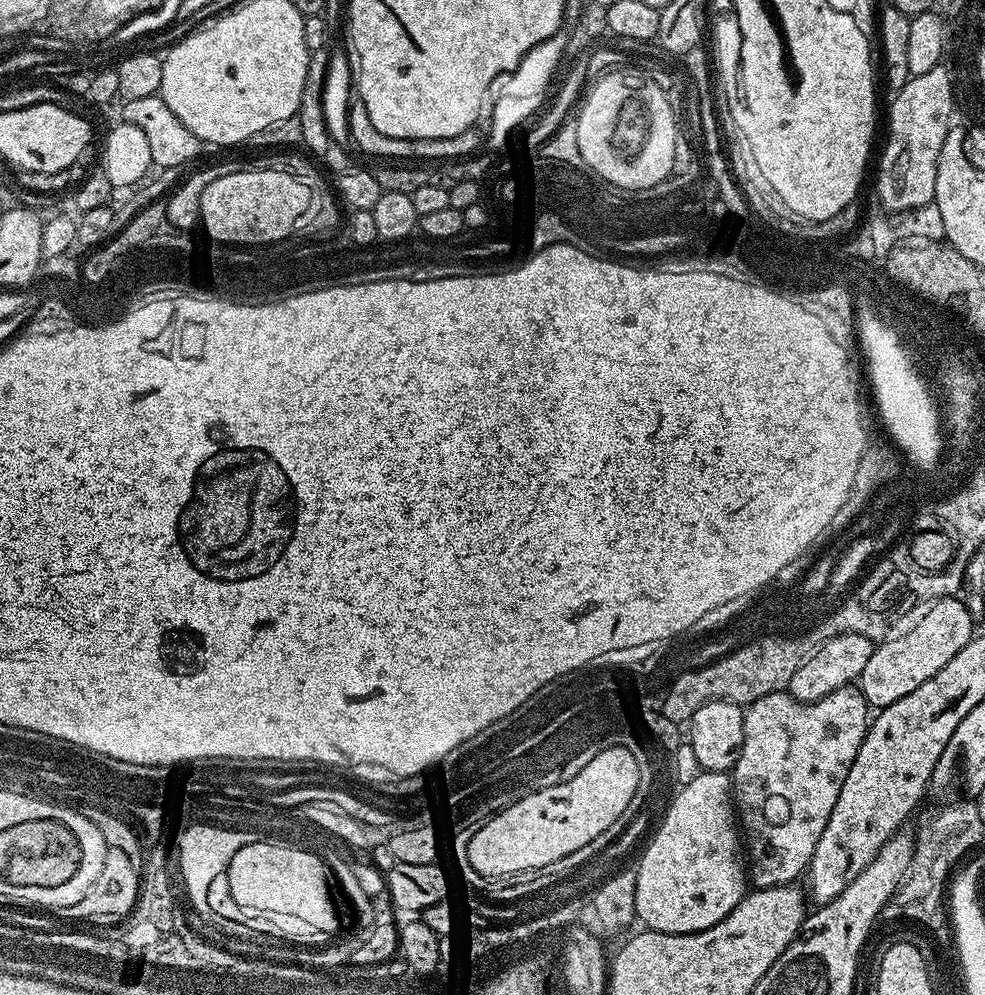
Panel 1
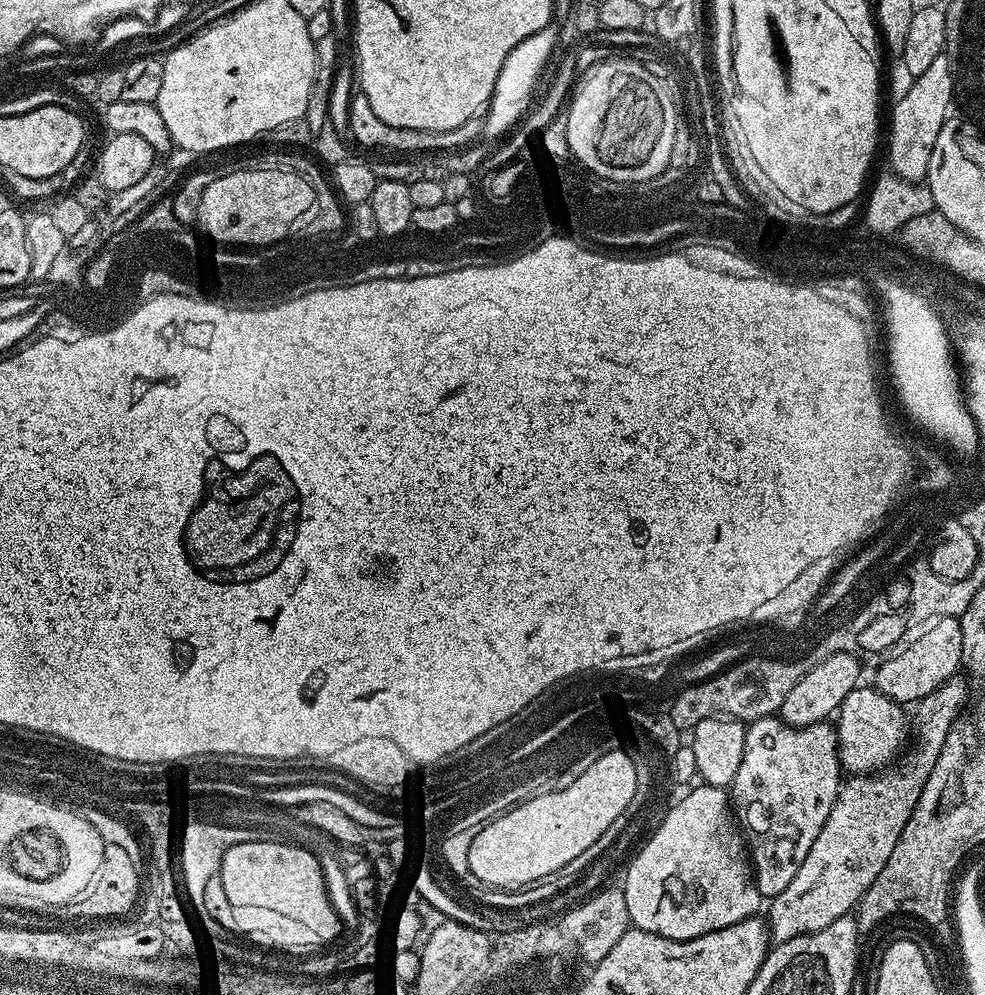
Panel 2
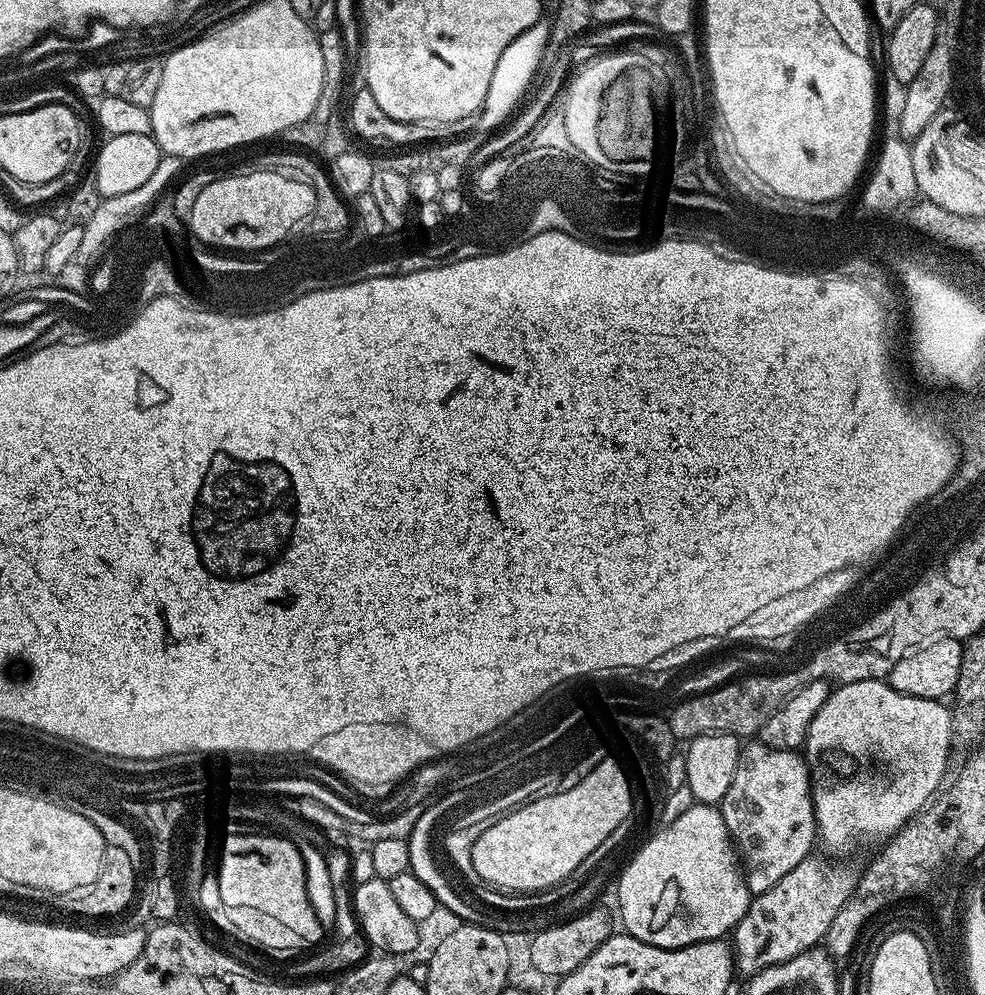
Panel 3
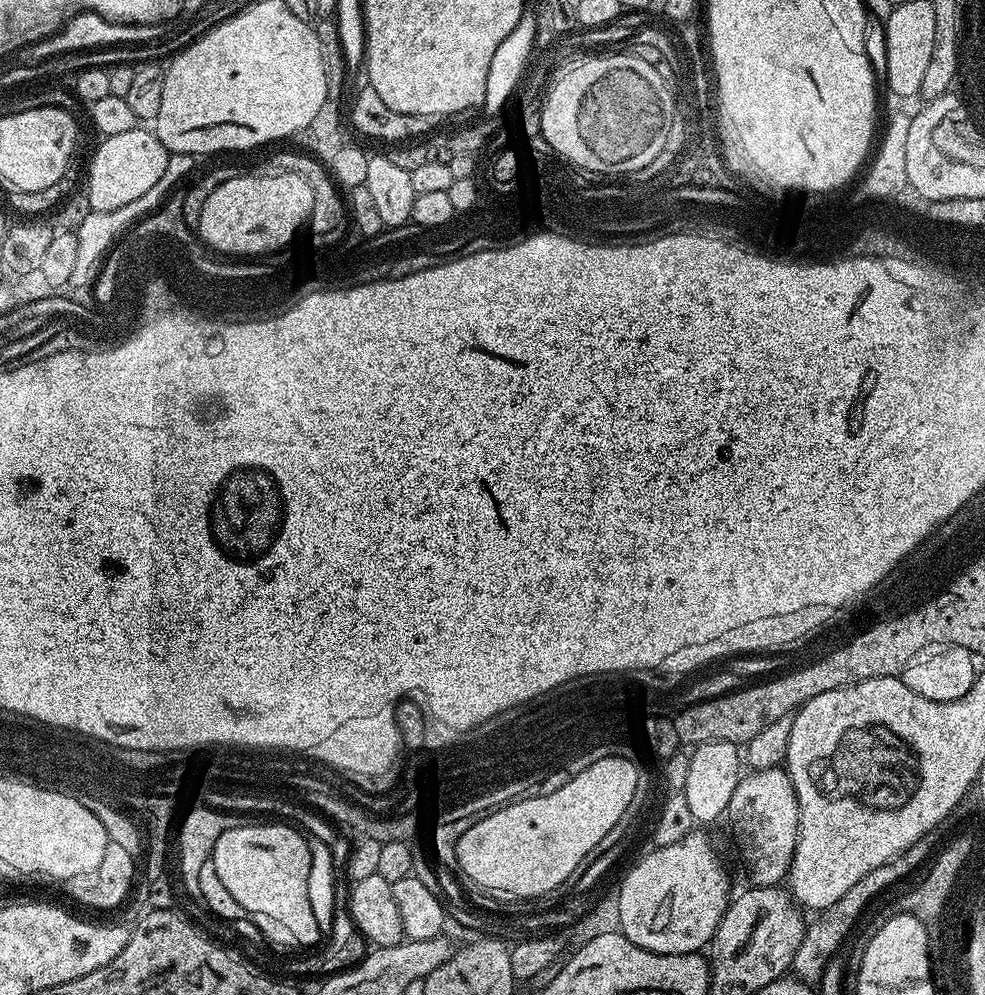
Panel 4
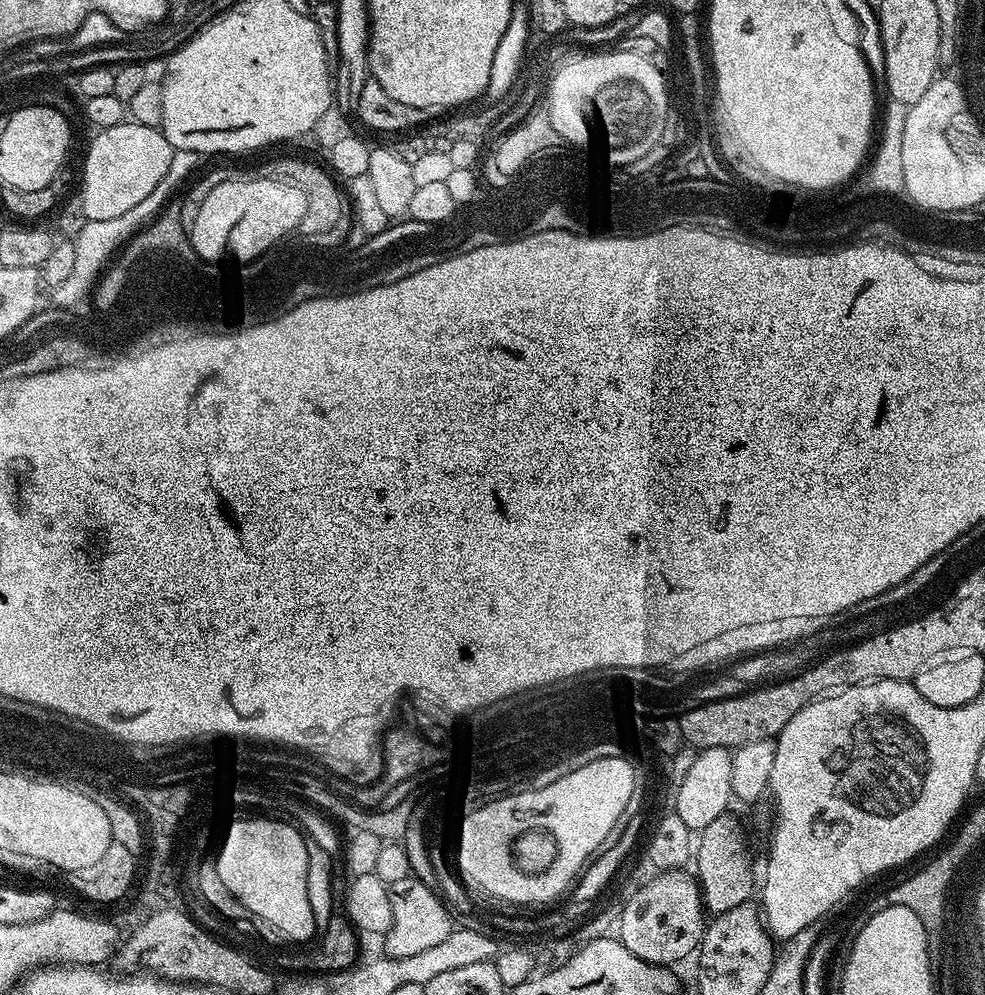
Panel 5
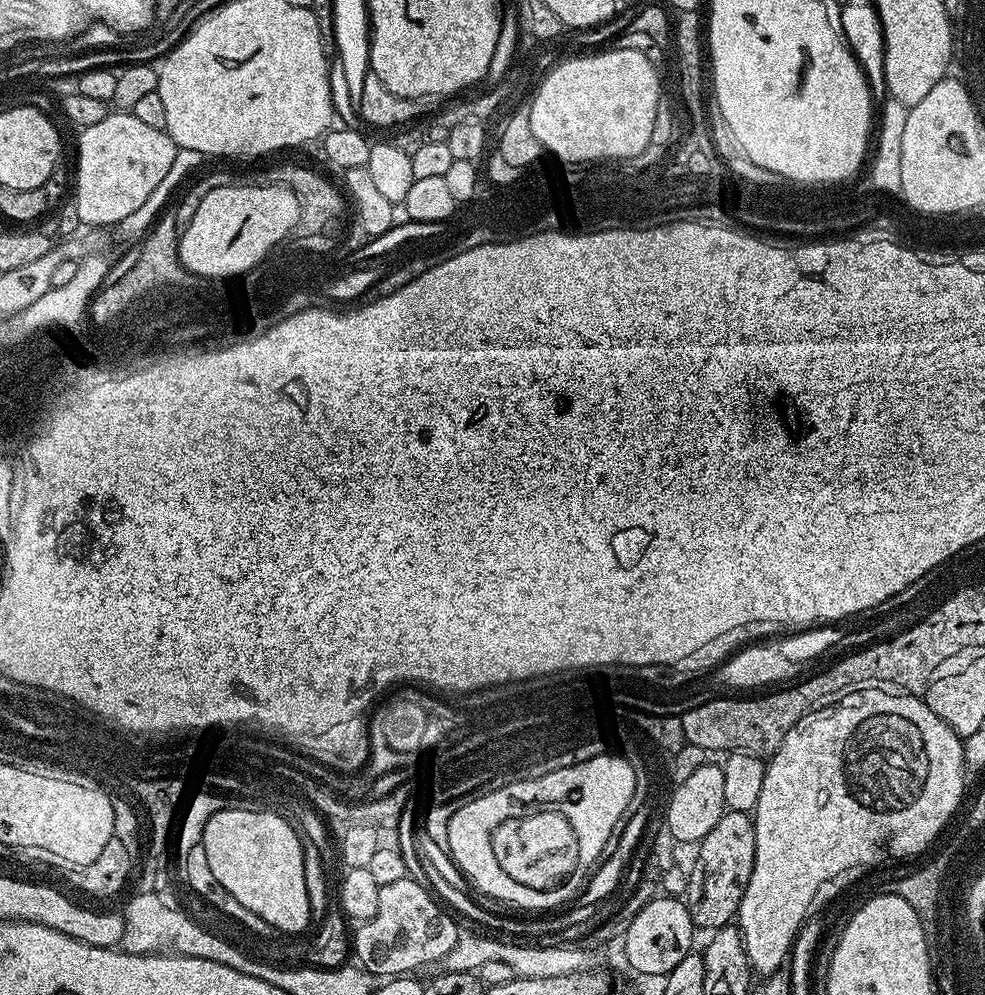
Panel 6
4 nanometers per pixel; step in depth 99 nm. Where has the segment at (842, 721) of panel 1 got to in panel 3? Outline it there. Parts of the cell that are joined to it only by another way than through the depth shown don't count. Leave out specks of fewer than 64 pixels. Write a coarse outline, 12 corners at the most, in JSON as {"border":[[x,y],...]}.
{"border":[[743,745],[719,810],[752,896],[817,843],[799,751]]}

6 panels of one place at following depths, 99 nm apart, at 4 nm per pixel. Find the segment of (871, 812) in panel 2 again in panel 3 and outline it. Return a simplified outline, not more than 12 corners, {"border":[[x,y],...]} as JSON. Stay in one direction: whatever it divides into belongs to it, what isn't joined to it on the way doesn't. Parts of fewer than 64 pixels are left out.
{"border":[[798,862],[749,899],[730,933],[751,978],[813,951],[860,881],[848,862]]}

